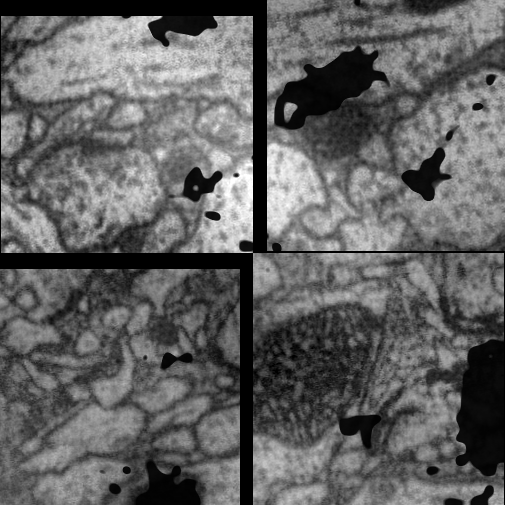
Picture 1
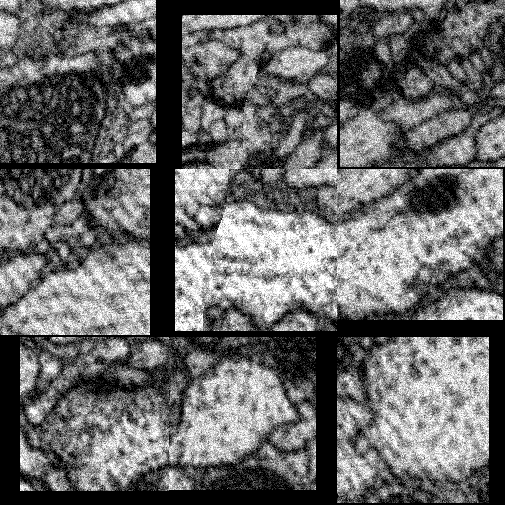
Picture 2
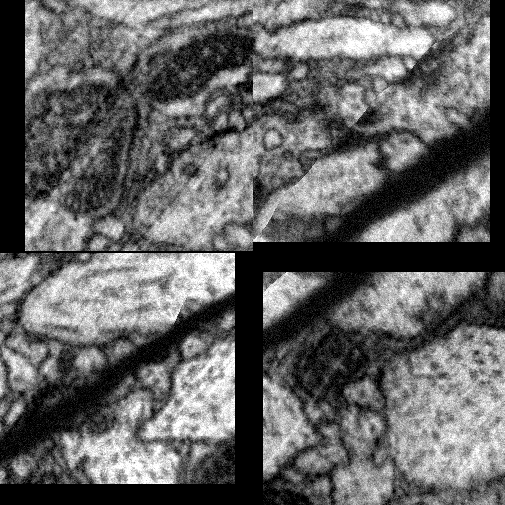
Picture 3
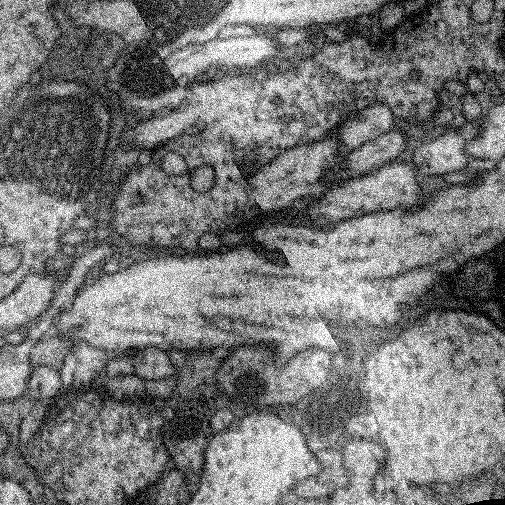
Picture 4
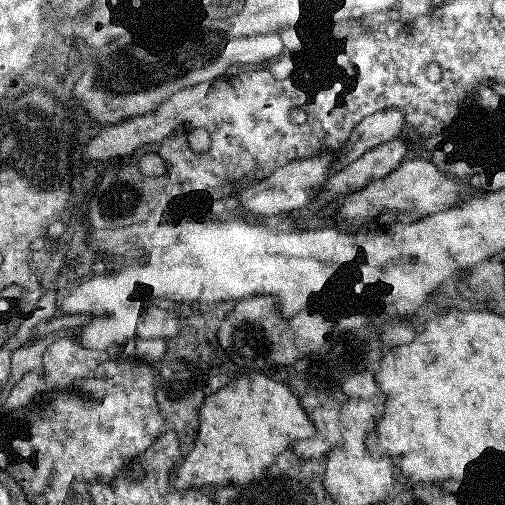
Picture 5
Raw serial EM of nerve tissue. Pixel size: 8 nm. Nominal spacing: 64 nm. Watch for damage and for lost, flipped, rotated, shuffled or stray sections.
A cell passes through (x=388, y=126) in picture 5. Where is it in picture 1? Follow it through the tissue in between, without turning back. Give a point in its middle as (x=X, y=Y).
(x=162, y=396)

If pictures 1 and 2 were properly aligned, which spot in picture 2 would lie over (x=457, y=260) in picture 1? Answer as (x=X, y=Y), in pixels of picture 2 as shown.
(x=215, y=42)

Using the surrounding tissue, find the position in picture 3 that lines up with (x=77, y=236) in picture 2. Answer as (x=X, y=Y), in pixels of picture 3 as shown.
(x=126, y=244)

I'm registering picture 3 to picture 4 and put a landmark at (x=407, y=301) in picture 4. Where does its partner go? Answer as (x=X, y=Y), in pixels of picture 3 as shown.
(x=429, y=314)

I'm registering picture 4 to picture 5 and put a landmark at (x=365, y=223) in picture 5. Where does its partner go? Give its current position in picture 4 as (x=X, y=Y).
(x=346, y=225)

